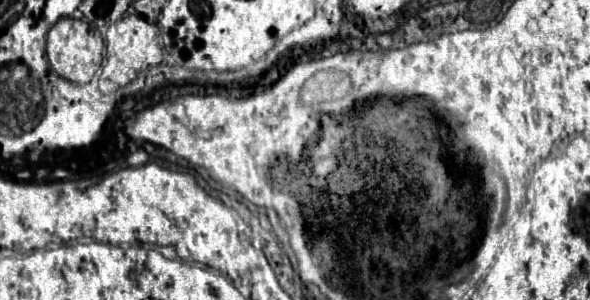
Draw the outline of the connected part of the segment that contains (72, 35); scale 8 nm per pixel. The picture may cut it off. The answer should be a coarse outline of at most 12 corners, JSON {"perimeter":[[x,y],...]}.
{"perimeter":[[82,19],[48,31],[48,63],[72,83],[90,83],[104,39]]}

